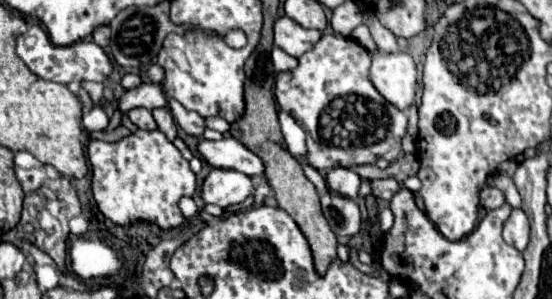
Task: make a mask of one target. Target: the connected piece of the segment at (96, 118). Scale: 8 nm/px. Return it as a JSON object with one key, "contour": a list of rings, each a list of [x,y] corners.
{"contour":[[[96,105],[96,107],[92,107],[92,109],[84,115],[82,125],[84,125],[86,131],[102,131],[102,129],[108,125],[108,115],[104,113],[102,107]]]}

